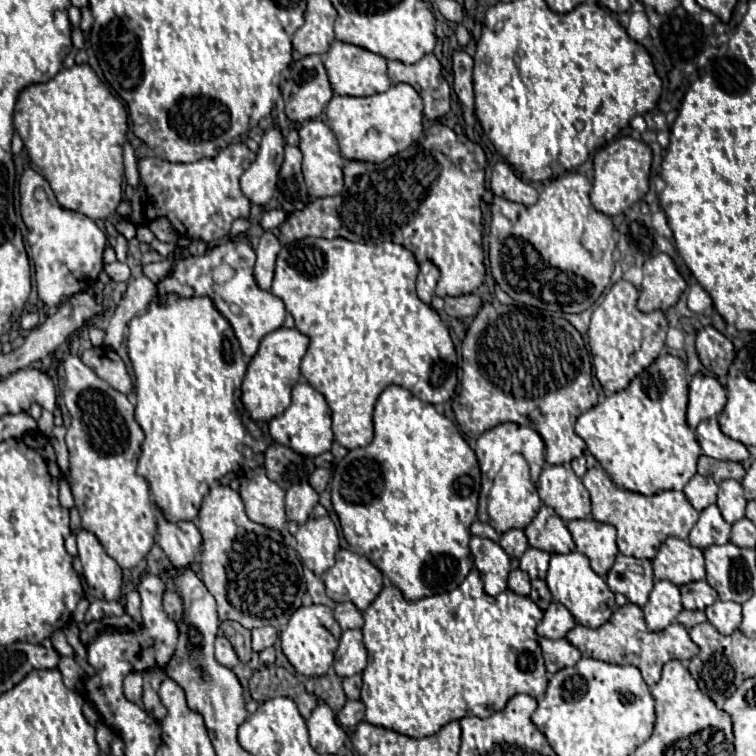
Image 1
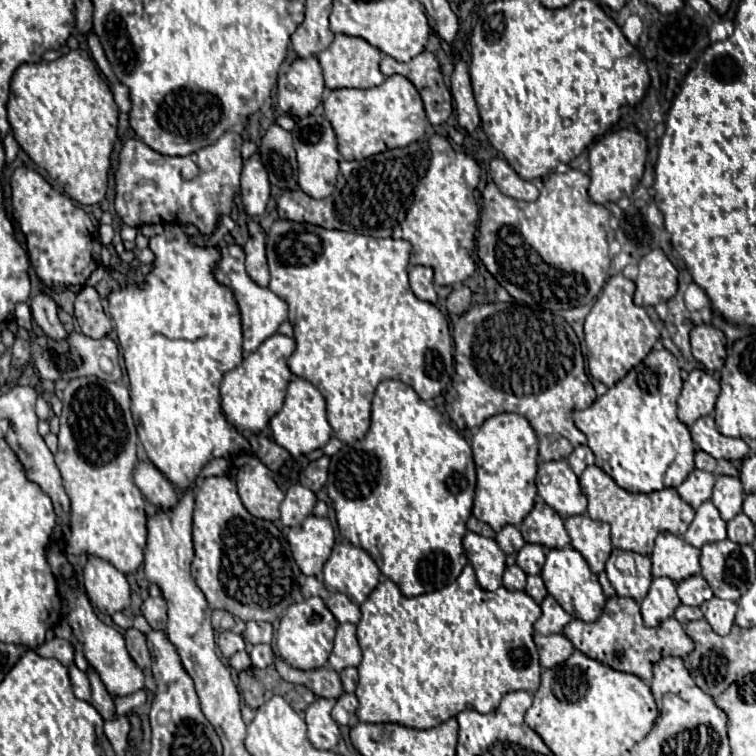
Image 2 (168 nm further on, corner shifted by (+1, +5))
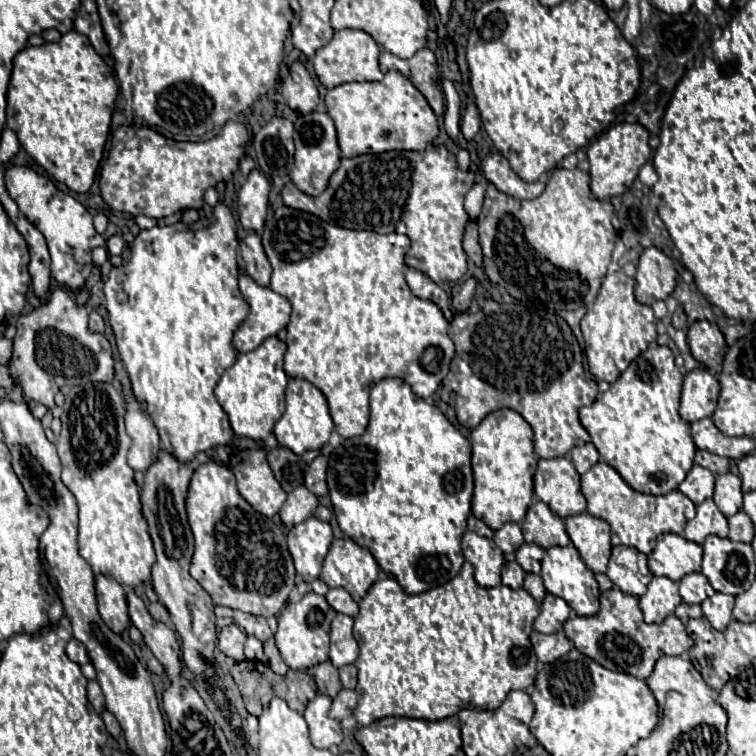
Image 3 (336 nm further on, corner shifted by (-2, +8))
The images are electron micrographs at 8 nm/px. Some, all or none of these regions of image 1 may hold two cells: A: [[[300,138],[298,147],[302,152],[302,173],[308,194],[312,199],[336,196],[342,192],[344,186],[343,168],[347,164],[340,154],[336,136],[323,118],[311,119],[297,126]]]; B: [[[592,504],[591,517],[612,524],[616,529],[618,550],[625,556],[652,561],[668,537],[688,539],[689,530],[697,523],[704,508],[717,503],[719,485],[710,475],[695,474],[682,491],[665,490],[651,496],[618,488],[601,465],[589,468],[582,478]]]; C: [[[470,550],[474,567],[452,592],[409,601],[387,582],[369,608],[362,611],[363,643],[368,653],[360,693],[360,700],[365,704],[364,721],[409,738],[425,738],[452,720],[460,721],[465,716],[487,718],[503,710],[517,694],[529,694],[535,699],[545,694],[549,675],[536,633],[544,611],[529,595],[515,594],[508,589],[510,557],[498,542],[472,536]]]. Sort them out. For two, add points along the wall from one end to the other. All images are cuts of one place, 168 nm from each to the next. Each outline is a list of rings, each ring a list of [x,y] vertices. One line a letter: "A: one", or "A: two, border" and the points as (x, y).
A: one
B: two, border (682, 490), (687, 501), (700, 512)
C: two, border (474, 567), (479, 572), (483, 588), (490, 595), (496, 595), (500, 591), (507, 589)

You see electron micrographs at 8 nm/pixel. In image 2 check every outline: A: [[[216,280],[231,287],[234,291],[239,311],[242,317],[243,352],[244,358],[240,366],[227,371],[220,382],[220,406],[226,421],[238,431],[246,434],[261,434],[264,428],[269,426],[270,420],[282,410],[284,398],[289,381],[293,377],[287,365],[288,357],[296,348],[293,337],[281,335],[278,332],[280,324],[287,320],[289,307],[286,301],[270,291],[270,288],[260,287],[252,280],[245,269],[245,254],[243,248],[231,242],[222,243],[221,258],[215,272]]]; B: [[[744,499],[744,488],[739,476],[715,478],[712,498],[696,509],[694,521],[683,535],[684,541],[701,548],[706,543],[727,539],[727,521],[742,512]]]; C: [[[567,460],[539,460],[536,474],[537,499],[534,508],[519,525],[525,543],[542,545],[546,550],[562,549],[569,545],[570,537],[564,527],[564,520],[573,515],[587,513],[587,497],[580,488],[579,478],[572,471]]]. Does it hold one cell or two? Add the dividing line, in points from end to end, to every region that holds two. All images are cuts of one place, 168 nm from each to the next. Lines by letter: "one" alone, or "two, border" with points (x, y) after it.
A: two, border (276, 333), (270, 335), (252, 352), (244, 353)
B: two, border (711, 499), (711, 502), (726, 522)
C: two, border (537, 498), (541, 498), (563, 520)

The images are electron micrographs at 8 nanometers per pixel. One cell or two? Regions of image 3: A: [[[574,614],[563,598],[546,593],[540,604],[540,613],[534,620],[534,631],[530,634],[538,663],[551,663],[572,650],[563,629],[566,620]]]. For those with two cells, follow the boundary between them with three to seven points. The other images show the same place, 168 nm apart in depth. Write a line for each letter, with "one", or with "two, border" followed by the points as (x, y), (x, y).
A: two, border (562, 630), (554, 633), (534, 631)

